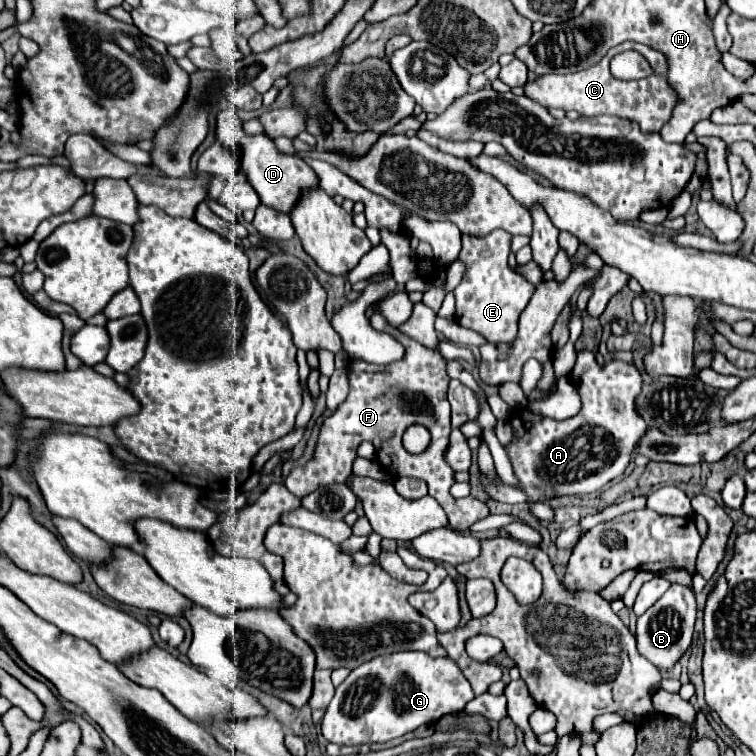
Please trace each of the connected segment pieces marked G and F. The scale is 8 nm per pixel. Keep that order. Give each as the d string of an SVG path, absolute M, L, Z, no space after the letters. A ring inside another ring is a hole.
M402 651L392 655L376 657L360 667L356 667L348 679L336 687L336 695L326 707L326 713L322 717L320 729L322 735L330 743L338 745L364 745L364 743L386 743L390 739L402 737L406 733L412 733L420 725L436 723L440 717L448 713L458 713L466 707L468 701L472 701L476 695L468 683L468 679L458 669L456 661L450 657L430 657L422 651Z
M374 311L372 315L372 325L380 331L386 331L390 335L394 335L404 347L406 347L406 355L400 361L394 361L390 365L370 365L364 361L352 361L348 365L348 377L350 377L350 395L348 399L338 407L338 411L334 415L330 415L328 419L324 419L322 427L320 427L320 441L316 447L316 455L314 459L306 465L306 467L298 467L294 469L288 477L286 477L286 489L290 493L294 493L296 497L306 497L308 493L316 491L322 485L330 485L330 483L344 483L346 477L350 475L354 457L356 457L356 449L362 441L370 441L372 445L376 445L376 457L382 463L382 467L394 477L414 477L414 479L424 479L428 483L430 489L430 497L434 497L440 507L446 511L450 527L454 531L466 531L470 529L472 523L488 517L488 507L478 501L478 499L454 499L450 495L450 487L454 485L454 471L446 465L444 459L444 451L446 445L450 441L450 403L446 399L446 391L448 391L448 383L450 377L446 373L446 359L436 351L436 349L428 349L424 345L420 345L418 341L410 339L408 335L404 335L398 327L392 327L378 311ZM410 425L424 425L430 435L432 435L432 443L430 447L420 453L420 455L412 455L402 447L402 435Z

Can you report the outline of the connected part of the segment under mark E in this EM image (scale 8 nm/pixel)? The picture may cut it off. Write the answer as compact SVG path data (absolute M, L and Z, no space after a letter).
M496 229L486 237L462 237L462 251L458 259L464 263L466 271L460 285L454 289L456 321L462 327L480 333L490 343L514 341L518 333L518 317L534 293L534 285L508 265L511 239L512 235L502 229Z

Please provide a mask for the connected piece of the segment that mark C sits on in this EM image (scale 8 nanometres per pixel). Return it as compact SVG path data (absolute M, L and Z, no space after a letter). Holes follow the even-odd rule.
M626 41L614 49L610 49L606 53L606 57L584 71L578 73L570 73L570 75L540 75L534 81L528 81L524 85L524 95L530 97L532 101L544 105L546 109L564 109L564 111L578 111L584 117L596 117L596 115L616 115L616 117L624 117L630 121L636 121L640 125L642 131L660 131L662 125L672 117L672 109L676 105L676 93L674 89L668 85L666 81L666 57L658 51L654 51L648 45L642 43L632 43ZM622 51L638 51L654 69L654 75L638 79L638 81L620 81L616 77L612 77L610 73L610 59Z

